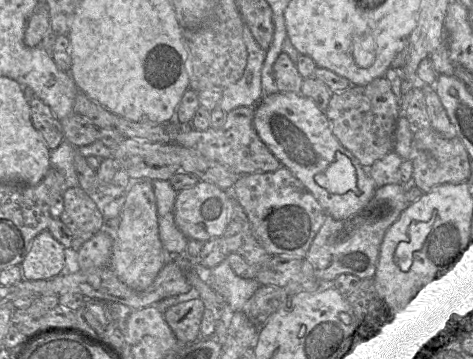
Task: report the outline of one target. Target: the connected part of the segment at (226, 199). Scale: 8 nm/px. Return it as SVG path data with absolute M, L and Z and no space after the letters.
M199 181L196 185L177 192L174 221L188 238L206 242L221 237L232 217L232 202L227 192L216 185Z

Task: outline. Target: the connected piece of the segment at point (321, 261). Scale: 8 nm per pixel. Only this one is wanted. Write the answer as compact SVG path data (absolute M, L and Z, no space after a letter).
M401 183L388 184L376 188L369 204L358 214L344 220L327 215L305 257L321 287L333 287L333 282L346 274L354 275L362 281L374 280L385 234L410 204L405 199Z

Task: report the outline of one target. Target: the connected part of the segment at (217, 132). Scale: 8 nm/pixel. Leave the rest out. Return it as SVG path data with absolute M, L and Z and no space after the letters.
M242 106L226 113L226 121L221 128L197 130L184 126L173 143L196 149L205 157L219 162L239 175L274 172L282 164L258 136L253 126L254 113L255 107Z

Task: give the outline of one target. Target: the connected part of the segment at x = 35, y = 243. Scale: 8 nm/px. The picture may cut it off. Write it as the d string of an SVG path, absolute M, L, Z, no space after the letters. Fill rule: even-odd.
M43 230L33 240L21 263L23 278L46 280L59 275L65 267L65 247L49 230Z

